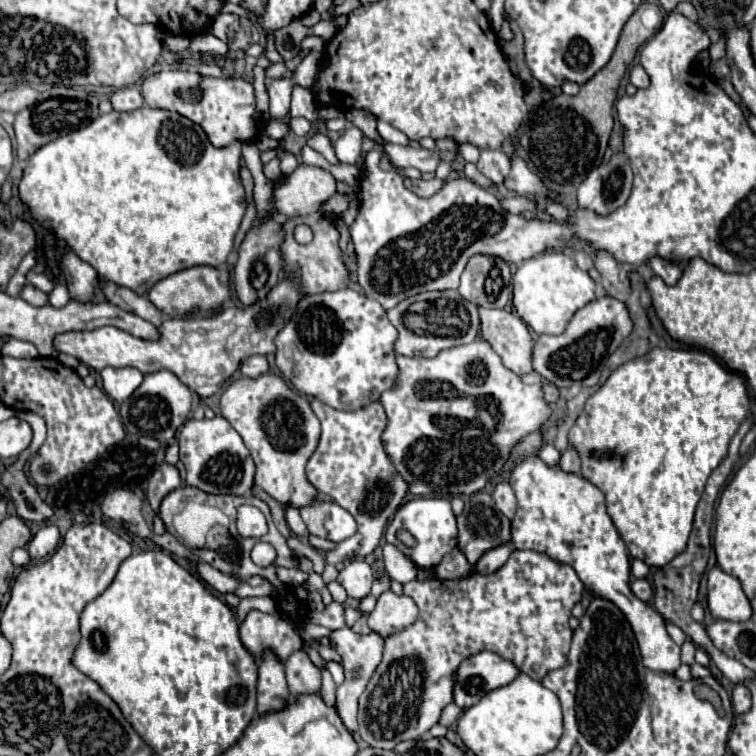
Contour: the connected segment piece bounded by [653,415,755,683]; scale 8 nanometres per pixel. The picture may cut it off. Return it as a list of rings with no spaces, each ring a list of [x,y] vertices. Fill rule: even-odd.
[[[749,415],[749,417],[741,423],[741,427],[737,429],[735,437],[733,437],[731,443],[729,443],[729,453],[727,453],[725,461],[711,473],[711,477],[709,477],[709,481],[707,481],[707,487],[705,487],[705,491],[703,491],[703,497],[701,497],[701,501],[699,501],[699,505],[697,505],[697,511],[695,511],[695,523],[693,523],[693,531],[691,531],[687,549],[685,549],[681,555],[677,555],[669,565],[665,565],[665,567],[653,571],[655,609],[661,613],[663,619],[667,619],[667,621],[679,625],[679,627],[693,639],[693,643],[701,645],[701,647],[711,655],[711,659],[715,661],[715,665],[717,665],[717,669],[723,673],[723,677],[727,677],[727,679],[733,681],[733,683],[741,683],[743,679],[749,679],[749,677],[753,677],[755,673],[753,673],[751,669],[743,667],[739,661],[729,659],[729,657],[723,655],[719,649],[715,649],[715,645],[711,643],[711,639],[707,637],[705,627],[703,627],[701,623],[697,623],[697,621],[691,617],[691,607],[693,607],[695,601],[697,601],[699,581],[701,581],[701,577],[703,577],[703,573],[705,573],[705,567],[707,567],[707,561],[709,561],[709,555],[711,555],[711,525],[713,525],[715,499],[717,499],[717,495],[719,495],[719,491],[721,491],[721,487],[723,487],[727,475],[731,473],[731,469],[733,469],[733,465],[735,465],[735,461],[737,461],[739,445],[741,445],[741,441],[743,441],[743,437],[747,435],[747,431],[751,429],[751,425],[753,425],[753,415]]]

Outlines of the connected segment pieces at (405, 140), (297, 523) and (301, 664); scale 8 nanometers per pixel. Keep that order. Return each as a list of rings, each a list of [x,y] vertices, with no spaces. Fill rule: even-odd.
[[[377,121],[377,131],[379,135],[389,141],[389,143],[397,143],[397,145],[409,145],[409,137],[405,133],[399,133],[399,129],[395,129],[393,125],[387,125],[385,121]]]
[[[295,507],[287,509],[287,523],[289,523],[289,527],[295,535],[303,535],[307,531],[307,527],[305,527],[301,515],[299,515],[299,509],[295,509]]]
[[[305,651],[291,653],[291,657],[285,661],[285,675],[287,675],[291,697],[321,689],[321,671],[307,657]]]

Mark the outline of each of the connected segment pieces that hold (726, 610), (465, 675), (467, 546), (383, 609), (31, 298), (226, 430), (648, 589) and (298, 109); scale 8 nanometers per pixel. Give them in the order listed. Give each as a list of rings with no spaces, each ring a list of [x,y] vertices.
[[[713,567],[709,571],[707,605],[715,619],[747,621],[747,617],[751,617],[753,613],[751,603],[743,593],[739,579],[725,573],[719,567]]]
[[[483,651],[459,665],[455,683],[455,703],[459,707],[471,707],[481,701],[483,691],[489,693],[503,685],[509,685],[519,675],[519,667],[513,661],[499,657],[497,653]]]
[[[485,491],[473,493],[465,499],[465,509],[457,517],[457,527],[459,549],[471,565],[475,565],[485,551],[511,539],[509,519],[499,513],[493,497]]]
[[[389,589],[377,599],[377,607],[369,615],[369,627],[379,635],[387,637],[411,625],[417,619],[417,615],[419,611],[411,597],[397,595]]]
[[[25,285],[25,289],[23,289],[21,297],[23,297],[27,303],[31,303],[33,307],[43,307],[43,305],[47,305],[47,303],[49,303],[47,293],[43,293],[43,291],[35,289],[33,285]]]
[[[225,417],[213,419],[189,419],[179,433],[179,459],[187,469],[187,485],[193,485],[205,493],[215,495],[247,495],[253,485],[255,463]]]
[[[635,579],[631,583],[631,591],[641,599],[641,601],[649,601],[653,597],[653,587],[647,579]]]
[[[296,85],[293,88],[290,107],[290,118],[307,115],[309,121],[319,121],[319,123],[323,123],[323,119],[319,117],[317,101],[315,101],[315,97],[313,97],[313,93],[311,93],[309,89]]]

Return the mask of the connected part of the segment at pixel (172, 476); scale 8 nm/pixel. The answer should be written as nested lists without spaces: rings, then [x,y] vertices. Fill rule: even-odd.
[[[163,463],[157,467],[157,471],[151,475],[149,479],[149,489],[147,489],[147,499],[153,507],[153,511],[159,511],[159,503],[163,501],[163,497],[177,489],[181,485],[181,477],[179,477],[179,471],[175,465],[169,465],[169,463]]]

